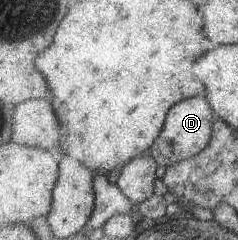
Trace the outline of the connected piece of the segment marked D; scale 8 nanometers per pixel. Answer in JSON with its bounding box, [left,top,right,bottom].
[146,95,216,169]

